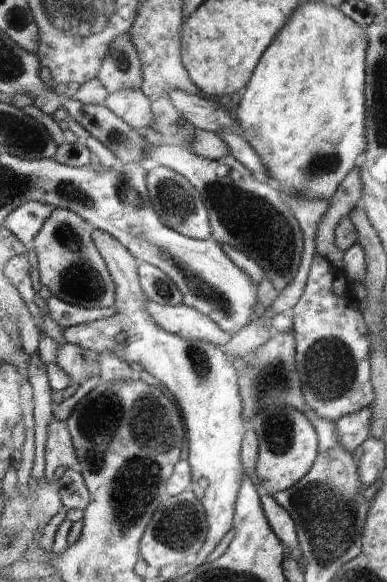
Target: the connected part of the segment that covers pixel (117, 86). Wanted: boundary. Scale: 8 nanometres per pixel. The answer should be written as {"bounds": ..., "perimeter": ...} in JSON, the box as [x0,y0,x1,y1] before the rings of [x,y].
{"bounds":[96,36,143,94],"perimeter":[[[118,36],[113,53],[105,58],[96,77],[110,94],[124,89],[141,89],[143,63],[129,36]]]}

